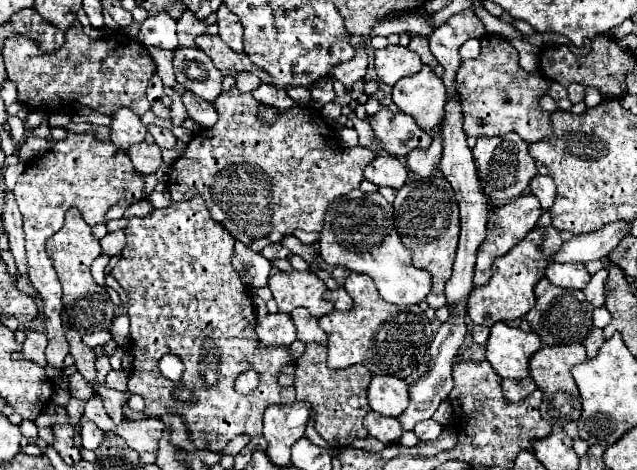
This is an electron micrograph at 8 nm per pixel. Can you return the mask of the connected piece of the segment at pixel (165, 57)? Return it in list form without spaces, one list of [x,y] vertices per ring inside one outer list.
[[[150,48],[150,54],[158,66],[158,76],[162,78],[162,82],[166,86],[174,86],[176,82],[174,68],[173,68],[173,52],[159,48]]]

